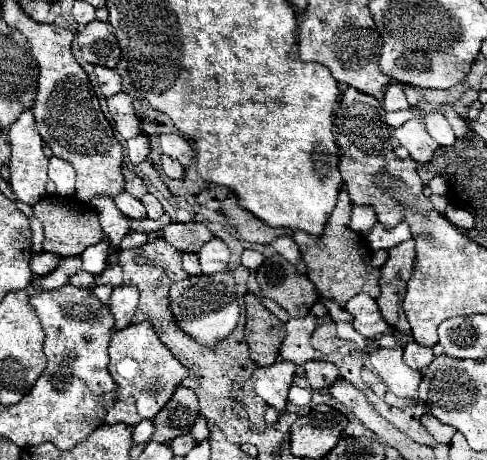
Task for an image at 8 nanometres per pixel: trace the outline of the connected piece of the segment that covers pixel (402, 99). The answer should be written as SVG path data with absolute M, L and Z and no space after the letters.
M392 82L384 88L384 100L382 100L384 110L396 112L396 110L408 110L410 104L406 102L406 96L402 92L402 86L398 82Z

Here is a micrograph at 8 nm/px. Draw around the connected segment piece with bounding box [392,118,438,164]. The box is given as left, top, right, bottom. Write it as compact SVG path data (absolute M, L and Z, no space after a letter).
M416 118L416 120L408 120L402 126L398 126L392 136L398 140L400 146L404 146L410 156L420 162L420 164L428 164L432 160L434 150L438 148L438 142L426 132L424 120Z

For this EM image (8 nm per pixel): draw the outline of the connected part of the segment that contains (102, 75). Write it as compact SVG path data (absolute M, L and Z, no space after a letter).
M96 66L96 78L98 78L98 84L102 88L102 94L108 98L108 96L114 96L122 90L122 84L120 84L120 74L116 70L110 70L110 68L104 68L104 66Z

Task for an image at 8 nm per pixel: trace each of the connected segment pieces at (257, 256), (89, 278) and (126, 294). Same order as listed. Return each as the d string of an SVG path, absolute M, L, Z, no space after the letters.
M244 250L244 252L242 252L242 264L244 264L246 268L254 270L254 268L258 268L262 262L264 262L264 254L260 254L260 252L256 252L256 250Z
M82 270L82 272L78 272L78 274L74 274L74 276L70 278L70 284L76 286L76 288L90 288L90 286L94 284L94 274Z
M116 286L110 298L110 310L116 318L116 330L126 328L138 306L138 288L134 286Z

